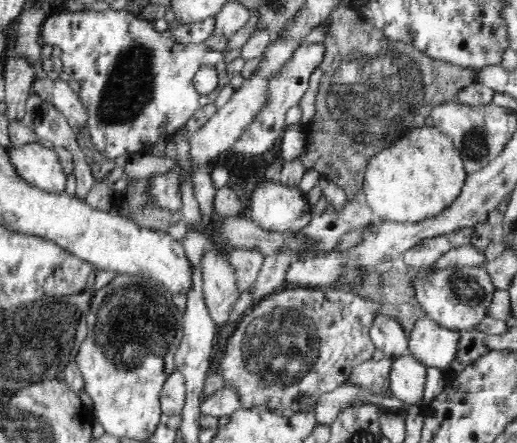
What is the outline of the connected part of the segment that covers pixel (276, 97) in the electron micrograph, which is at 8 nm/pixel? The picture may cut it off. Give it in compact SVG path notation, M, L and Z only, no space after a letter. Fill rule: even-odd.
M302 44L298 51L294 51L289 58L267 79L266 82L266 105L256 113L250 125L240 133L240 137L230 145L228 153L240 153L240 155L257 156L264 155L274 149L274 145L282 139L287 126L285 123L286 113L298 106L300 99L304 97L309 87L309 77L314 69L323 61L323 44Z

